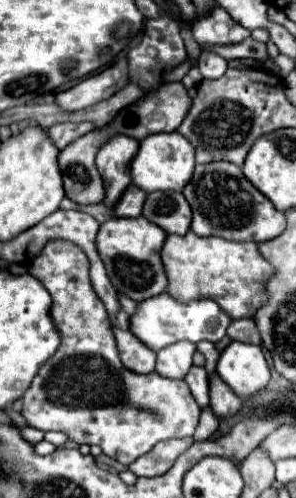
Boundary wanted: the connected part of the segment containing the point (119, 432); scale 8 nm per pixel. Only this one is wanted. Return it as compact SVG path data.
M48 240L46 248L42 248L42 252L28 266L28 272L36 276L52 296L50 312L58 330L62 332L62 344L58 352L40 368L34 382L22 396L22 416L32 428L42 432L62 432L68 436L68 440L78 444L98 444L106 456L130 466L136 458L150 452L150 448L162 440L192 436L200 418L200 406L184 380L168 380L156 372L136 374L124 368L116 350L106 308L90 286L88 266L90 264L82 248L70 244L70 240Z

